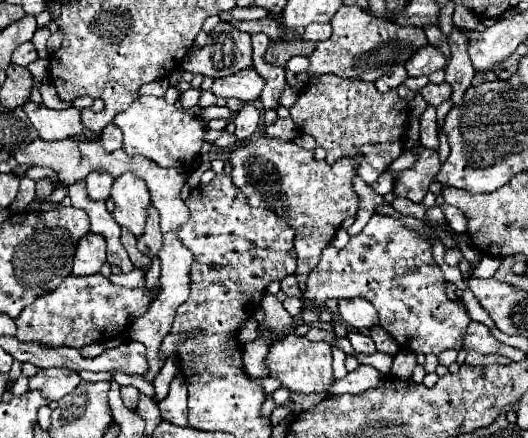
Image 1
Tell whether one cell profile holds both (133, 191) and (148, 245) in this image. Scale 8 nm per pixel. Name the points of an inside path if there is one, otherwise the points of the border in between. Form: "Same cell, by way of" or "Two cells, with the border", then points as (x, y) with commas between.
Two cells, with the border (138, 238), (144, 233), (144, 228), (146, 225), (148, 215), (148, 208), (151, 206)

